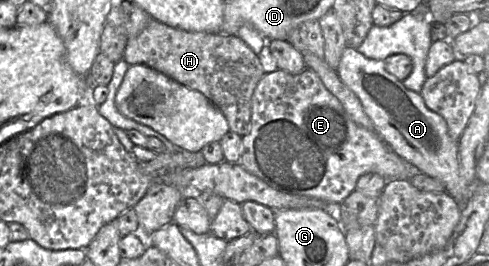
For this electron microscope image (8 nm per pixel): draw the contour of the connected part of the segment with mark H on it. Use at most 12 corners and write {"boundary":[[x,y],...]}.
{"boundary":[[151,18],[123,59],[201,92],[249,132],[265,72],[237,35]]}

